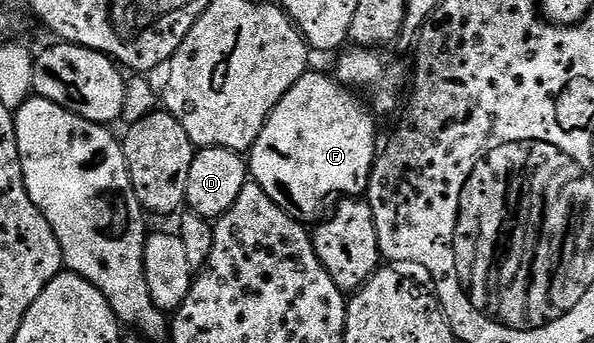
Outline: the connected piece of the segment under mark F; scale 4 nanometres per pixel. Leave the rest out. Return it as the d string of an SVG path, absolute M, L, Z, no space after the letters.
M314 69L307 70L300 81L296 81L296 85L284 93L268 117L260 137L256 137L254 146L248 152L249 178L258 183L260 189L264 189L264 193L268 193L268 197L272 197L272 201L284 209L284 213L303 225L313 224L323 214L321 211L326 199L333 195L362 197L370 186L370 171L374 168L376 158L374 138L378 131L374 128L373 117L366 112L360 100L354 99L354 95L355 92L339 83L337 78L330 76L329 79L326 75L317 75Z

